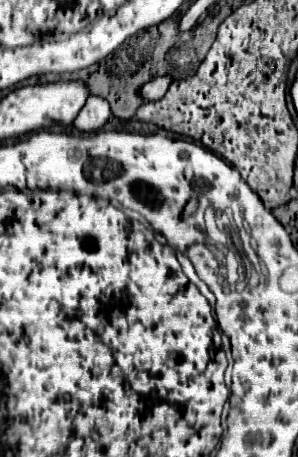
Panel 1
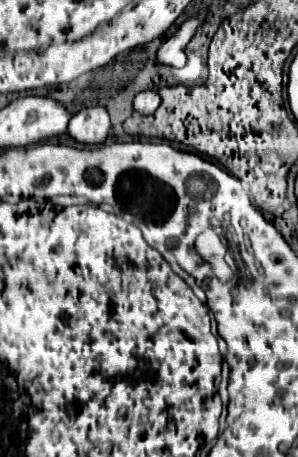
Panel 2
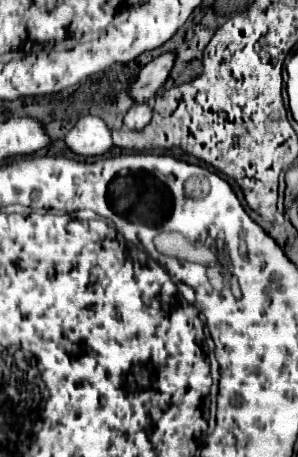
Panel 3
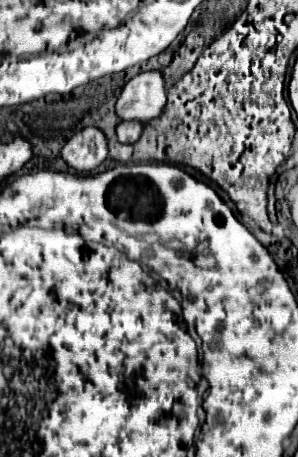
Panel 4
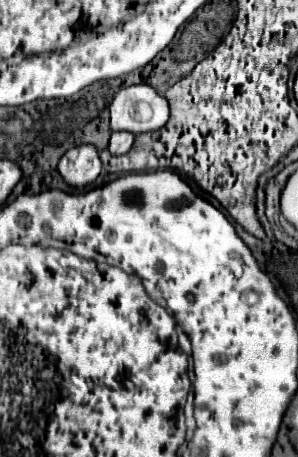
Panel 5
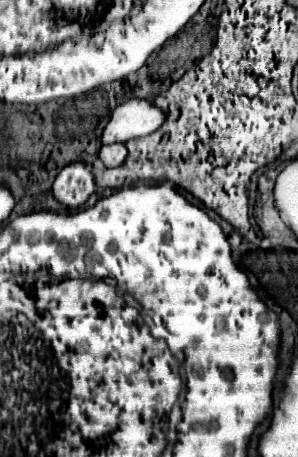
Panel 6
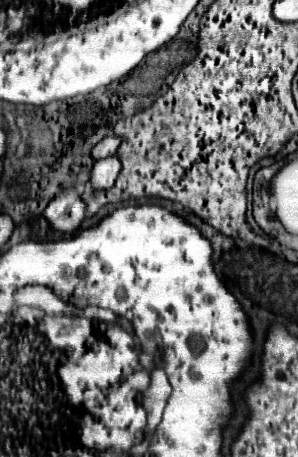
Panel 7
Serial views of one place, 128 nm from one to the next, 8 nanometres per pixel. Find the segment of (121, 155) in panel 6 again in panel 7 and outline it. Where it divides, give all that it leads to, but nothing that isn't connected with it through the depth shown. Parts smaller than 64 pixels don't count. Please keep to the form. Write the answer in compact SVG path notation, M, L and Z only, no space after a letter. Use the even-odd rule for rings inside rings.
M116 154L96 160L94 168L92 168L92 186L98 190L110 188L116 180L118 172L120 172L120 160Z

